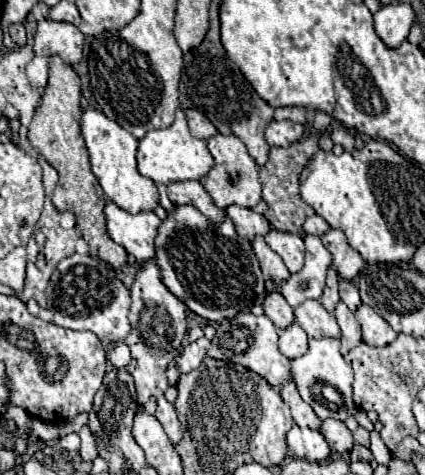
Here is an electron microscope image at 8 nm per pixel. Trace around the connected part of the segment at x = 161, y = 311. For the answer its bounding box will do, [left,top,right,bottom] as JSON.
[125,260,187,442]

